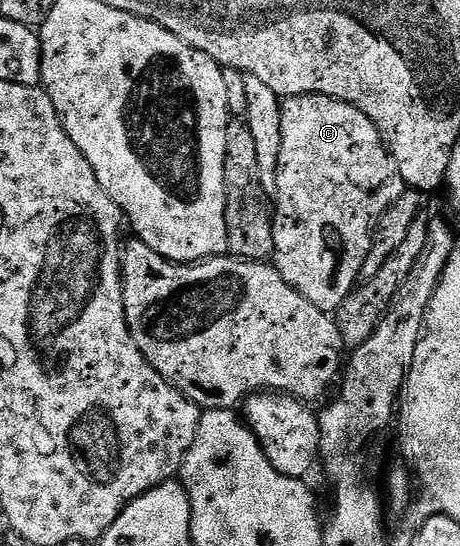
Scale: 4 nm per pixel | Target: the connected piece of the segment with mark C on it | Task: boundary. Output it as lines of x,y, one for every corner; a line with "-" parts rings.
311,93
305,97
286,97
282,101
282,151
280,152
280,167
276,174
276,195
278,199
274,201
273,229
275,251
272,256
272,264
282,275
282,279
290,283
308,302
314,303
319,310
326,314
334,313
349,294
356,287
361,278
361,269
372,249
372,234
374,222
379,220
381,214
385,212
397,201
405,191
405,183
397,170
397,164
392,161
392,155
388,151
388,146
380,138
380,133
376,130
375,123
369,119
360,109
353,105
347,105
344,101
336,101
333,97
319,97

